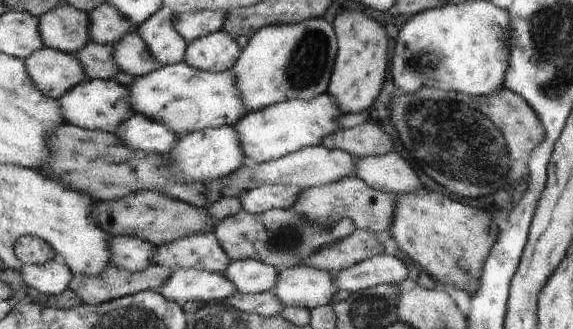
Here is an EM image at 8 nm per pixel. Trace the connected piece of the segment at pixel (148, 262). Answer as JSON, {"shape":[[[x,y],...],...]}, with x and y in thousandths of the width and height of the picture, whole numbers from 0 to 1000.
{"shape":[[[195,717],[195,766],[201,787],[195,805],[216,824],[251,824],[271,802],[265,799],[272,745],[241,720]]]}

